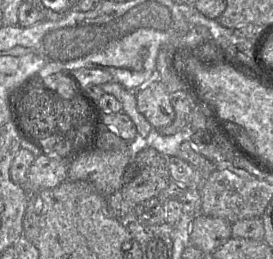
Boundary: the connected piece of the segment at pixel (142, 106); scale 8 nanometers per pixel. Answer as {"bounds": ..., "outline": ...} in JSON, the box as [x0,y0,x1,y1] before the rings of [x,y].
{"bounds":[135,79,175,129],"outline":[[[153,79],[135,92],[137,109],[154,129],[170,125],[175,112],[171,104],[171,93],[158,79]]]}

